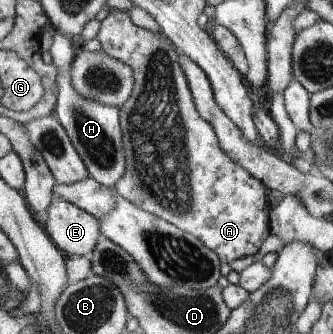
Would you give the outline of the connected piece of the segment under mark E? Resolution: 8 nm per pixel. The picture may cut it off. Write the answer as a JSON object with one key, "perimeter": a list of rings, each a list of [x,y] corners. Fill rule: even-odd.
{"perimeter":[[[54,196],[44,225],[66,256],[92,253],[103,233],[97,217],[60,196]]]}

